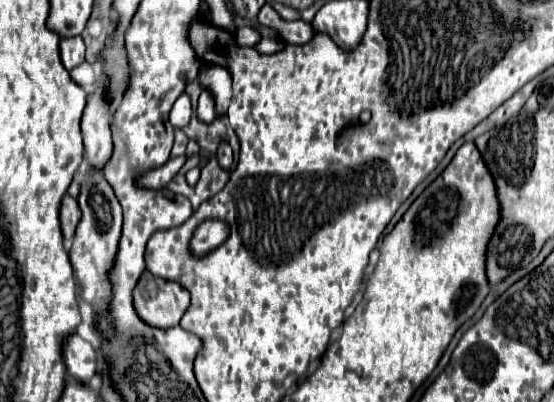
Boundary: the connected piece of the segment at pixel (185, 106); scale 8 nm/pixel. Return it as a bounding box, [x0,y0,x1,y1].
[170,94,192,128]

